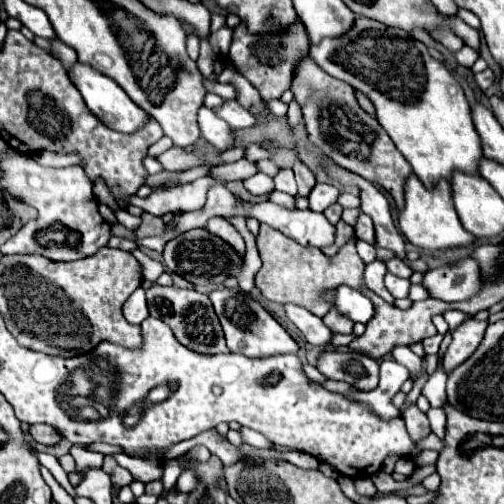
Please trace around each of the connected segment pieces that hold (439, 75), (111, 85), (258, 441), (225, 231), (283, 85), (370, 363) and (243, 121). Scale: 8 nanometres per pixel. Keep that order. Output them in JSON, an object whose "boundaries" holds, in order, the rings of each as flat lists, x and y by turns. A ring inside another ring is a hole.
{"boundaries":[[[357,17,353,21,353,27,343,37,323,39,319,45,311,47,311,57,331,77,349,83,373,103,379,125,391,137,401,155,409,161,413,173,425,187,433,187,433,183,437,183,437,179,441,177,451,179,455,169,463,173,479,173,479,159,483,157,479,135,473,127,471,109,461,85,447,71,447,67,433,59,429,55,429,49,421,41,415,41,407,31,399,27,387,27,367,17]],[[79,61,71,65,71,69,67,71,67,75,69,75,71,83,73,83,73,85,79,89,79,93,83,95,83,101,85,101,85,105,89,107,89,111,91,111,95,117,99,117,107,127,111,127,111,129,115,129,115,131,123,131,123,133,133,133,133,131,137,131,141,125,147,123,147,113,145,113,141,107,137,107,137,105,127,97,127,93,125,93,111,77,107,77,107,75,103,75,101,71,93,69,91,65,85,65,85,63,79,63]],[[241,427,241,429,239,429,239,435,241,435,241,441,247,443,247,445,251,445,251,447,257,447,257,449,267,449,267,447,271,447,271,443,269,443,261,433,257,433,257,431,253,431,253,429]],[[211,217,209,223,207,223,207,231,217,235,219,239,223,239,225,243,229,243,239,257,245,255,245,241,243,241,243,237,237,233,237,229,227,219]],[[239,23,239,27,233,29,231,63,259,91,263,101,279,99,281,93,289,89,289,83,293,79,293,67,299,63,301,55,307,53,307,47,309,47,309,39,303,25,293,25,285,45,281,37,273,39,269,35,249,35,249,31,245,31,245,23]],[[327,351,317,369,333,381,345,381,359,391,371,391,379,383,379,361,351,351]],[[225,101,223,107,215,109,215,113,221,119,225,119,231,125,231,129,247,129,255,125,255,117,237,101]]]}

